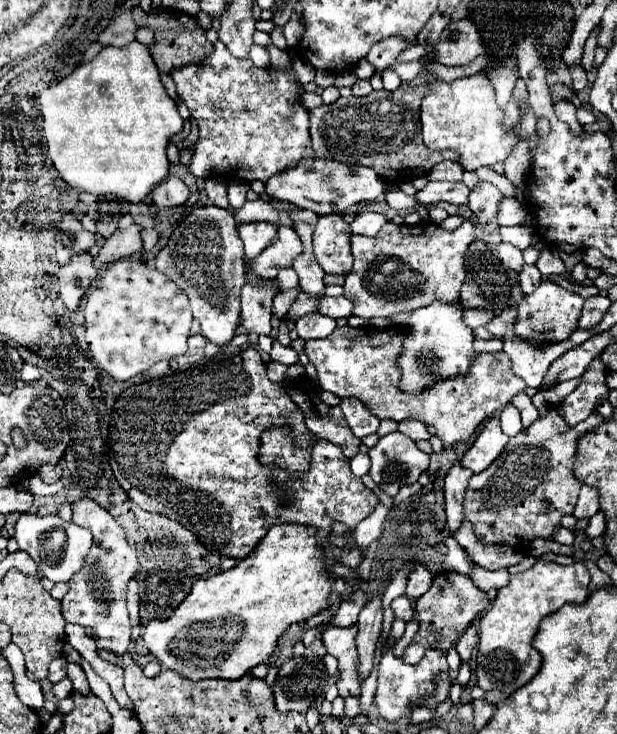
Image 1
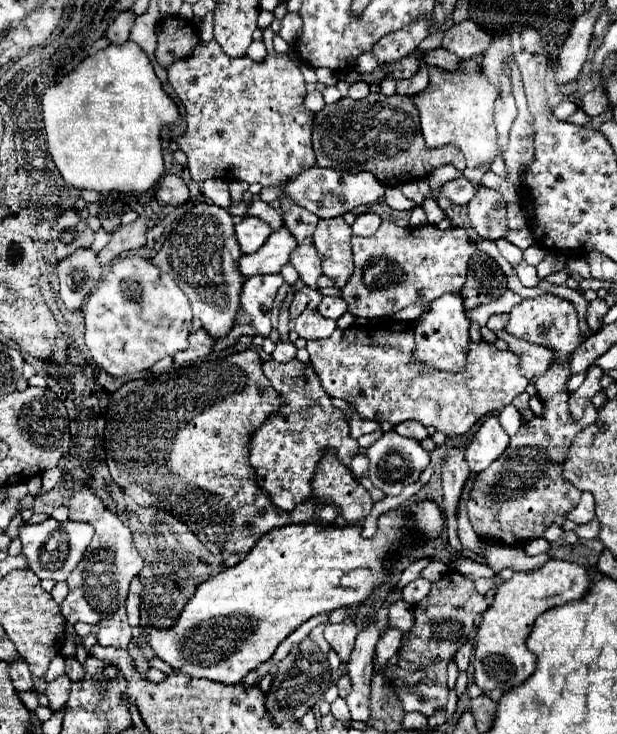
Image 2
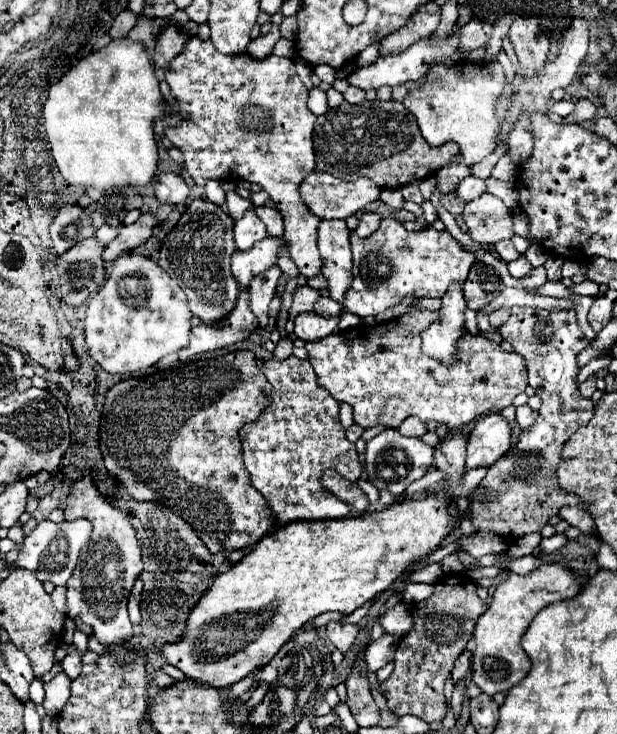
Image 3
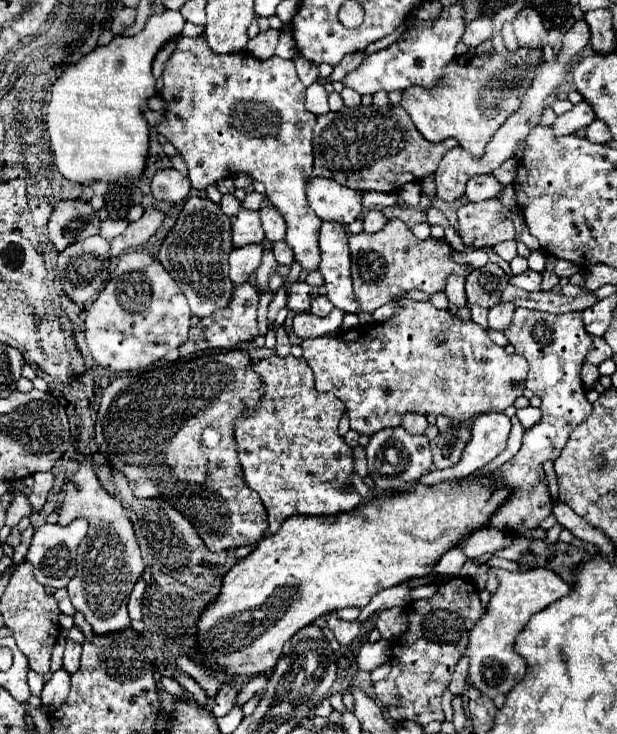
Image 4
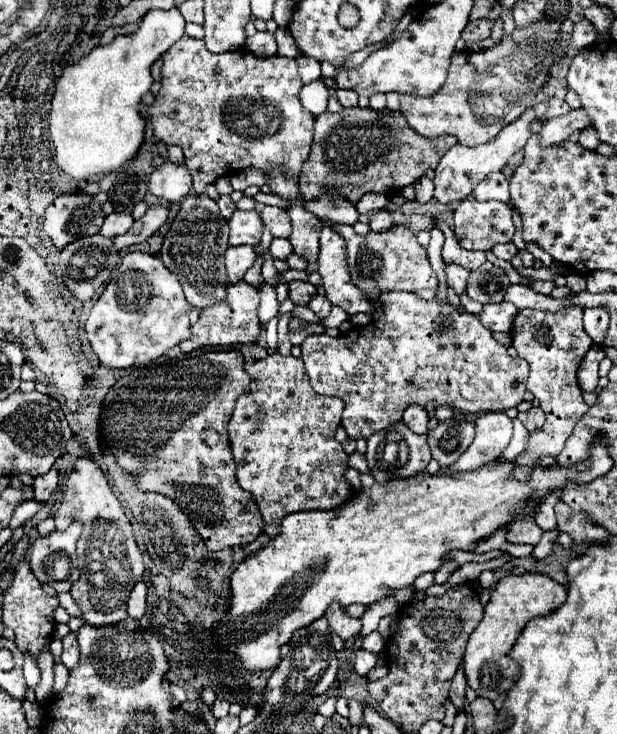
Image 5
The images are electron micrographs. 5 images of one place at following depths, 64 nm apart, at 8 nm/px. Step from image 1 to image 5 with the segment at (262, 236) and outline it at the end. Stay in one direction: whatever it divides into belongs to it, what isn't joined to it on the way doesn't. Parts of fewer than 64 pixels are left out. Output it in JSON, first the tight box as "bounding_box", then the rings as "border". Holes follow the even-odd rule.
{"bounding_box":[228,210,262,246],"border":[[[234,210],[232,218],[228,220],[228,228],[230,228],[230,238],[228,238],[230,246],[242,246],[242,244],[258,246],[260,244],[262,220],[258,212]]]}

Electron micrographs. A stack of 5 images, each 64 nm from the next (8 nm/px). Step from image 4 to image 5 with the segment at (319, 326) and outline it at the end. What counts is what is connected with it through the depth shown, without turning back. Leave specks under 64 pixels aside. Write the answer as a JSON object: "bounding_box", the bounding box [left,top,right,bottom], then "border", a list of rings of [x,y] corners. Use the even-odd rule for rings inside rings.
{"bounding_box":[322,306,348,328],"border":[[[332,306],[332,310],[330,310],[328,318],[324,318],[322,326],[324,326],[324,328],[338,328],[338,326],[340,326],[344,320],[348,320],[348,314],[346,314],[342,308]]]}

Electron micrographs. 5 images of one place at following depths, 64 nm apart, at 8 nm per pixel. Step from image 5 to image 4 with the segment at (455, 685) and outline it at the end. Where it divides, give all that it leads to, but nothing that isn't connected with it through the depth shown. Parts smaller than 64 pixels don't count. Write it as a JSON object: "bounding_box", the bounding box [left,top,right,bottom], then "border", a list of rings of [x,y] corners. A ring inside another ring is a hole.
{"bounding_box":[448,656,468,696],"border":[[[462,656],[454,674],[452,674],[452,680],[450,680],[450,686],[448,690],[454,694],[454,696],[462,696],[464,694],[464,688],[466,688],[466,674],[468,672],[468,660]]]}

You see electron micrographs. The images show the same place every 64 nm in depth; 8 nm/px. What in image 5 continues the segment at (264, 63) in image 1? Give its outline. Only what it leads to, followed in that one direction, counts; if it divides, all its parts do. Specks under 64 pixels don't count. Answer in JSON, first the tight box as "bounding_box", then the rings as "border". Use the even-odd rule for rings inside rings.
{"bounding_box":[246,32,276,58],"border":[[[256,32],[252,38],[246,40],[246,48],[260,56],[260,58],[266,58],[266,56],[274,56],[276,54],[276,40],[274,40],[274,34],[270,32]]]}

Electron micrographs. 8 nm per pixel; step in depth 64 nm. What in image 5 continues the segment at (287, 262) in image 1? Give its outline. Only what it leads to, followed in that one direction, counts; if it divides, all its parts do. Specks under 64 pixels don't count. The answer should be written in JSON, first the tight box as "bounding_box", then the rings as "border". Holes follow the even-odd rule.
{"bounding_box":[224,246,258,282],"border":[[[230,246],[230,250],[226,250],[224,254],[224,266],[226,266],[226,274],[228,274],[228,282],[240,282],[244,272],[254,264],[258,252],[254,246]]]}

